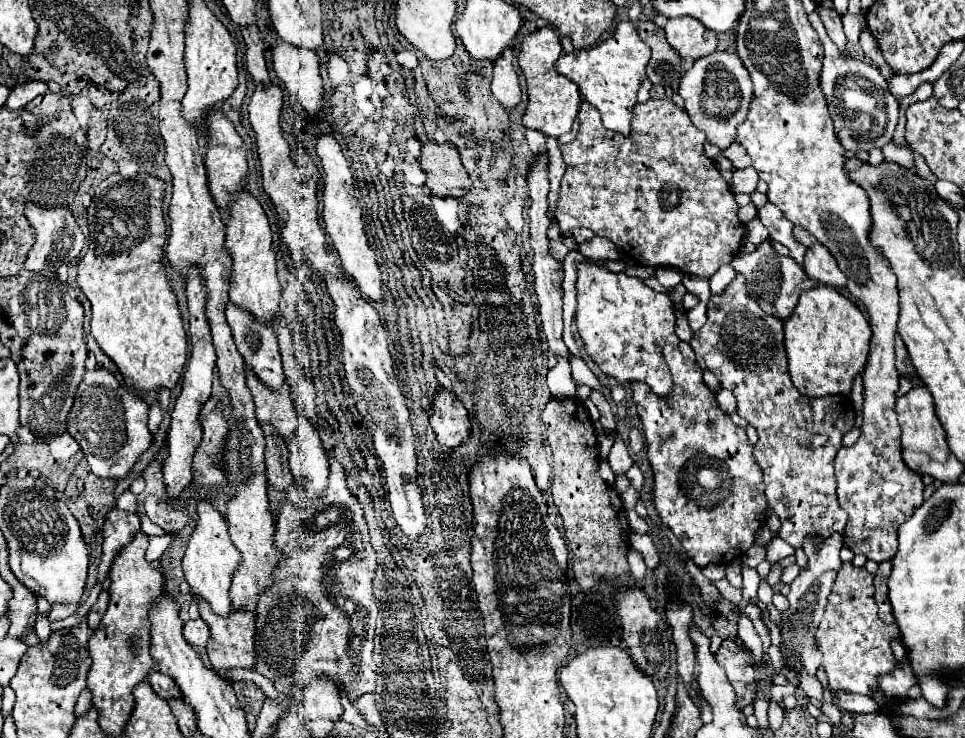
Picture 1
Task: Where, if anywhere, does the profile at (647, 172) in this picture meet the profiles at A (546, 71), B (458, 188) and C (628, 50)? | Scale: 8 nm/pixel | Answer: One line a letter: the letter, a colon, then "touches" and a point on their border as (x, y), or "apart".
A: touches (579, 109)
B: apart
C: touches (603, 123)

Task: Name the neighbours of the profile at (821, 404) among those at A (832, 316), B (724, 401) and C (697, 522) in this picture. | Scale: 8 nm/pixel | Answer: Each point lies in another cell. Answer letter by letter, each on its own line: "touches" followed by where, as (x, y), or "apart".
A: touches (793, 381)
B: touches (733, 396)
C: touches (762, 476)

